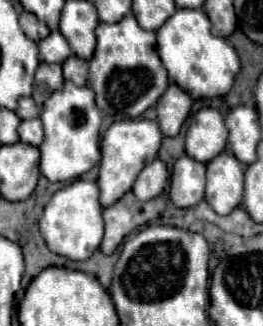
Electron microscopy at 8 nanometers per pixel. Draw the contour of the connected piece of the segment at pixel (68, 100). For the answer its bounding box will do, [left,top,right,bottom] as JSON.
[40,82,102,182]

